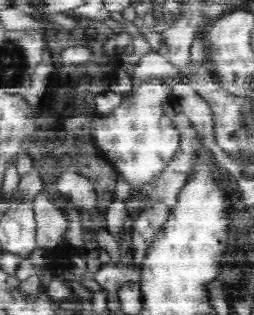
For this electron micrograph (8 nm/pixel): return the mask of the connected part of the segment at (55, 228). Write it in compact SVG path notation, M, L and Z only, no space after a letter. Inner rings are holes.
M44 191L37 195L32 208L37 227L38 245L56 247L63 241L64 233L67 231L66 217L50 202Z

